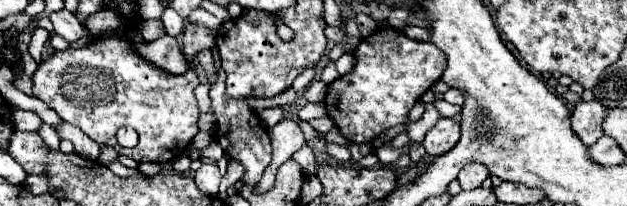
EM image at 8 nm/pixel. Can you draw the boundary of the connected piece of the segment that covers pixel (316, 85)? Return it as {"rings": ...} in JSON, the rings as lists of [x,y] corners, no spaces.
{"rings":[[[314,80],[314,82],[306,88],[306,92],[304,92],[304,96],[306,96],[308,102],[322,102],[324,94],[326,94],[326,84],[324,84],[322,80]]]}

